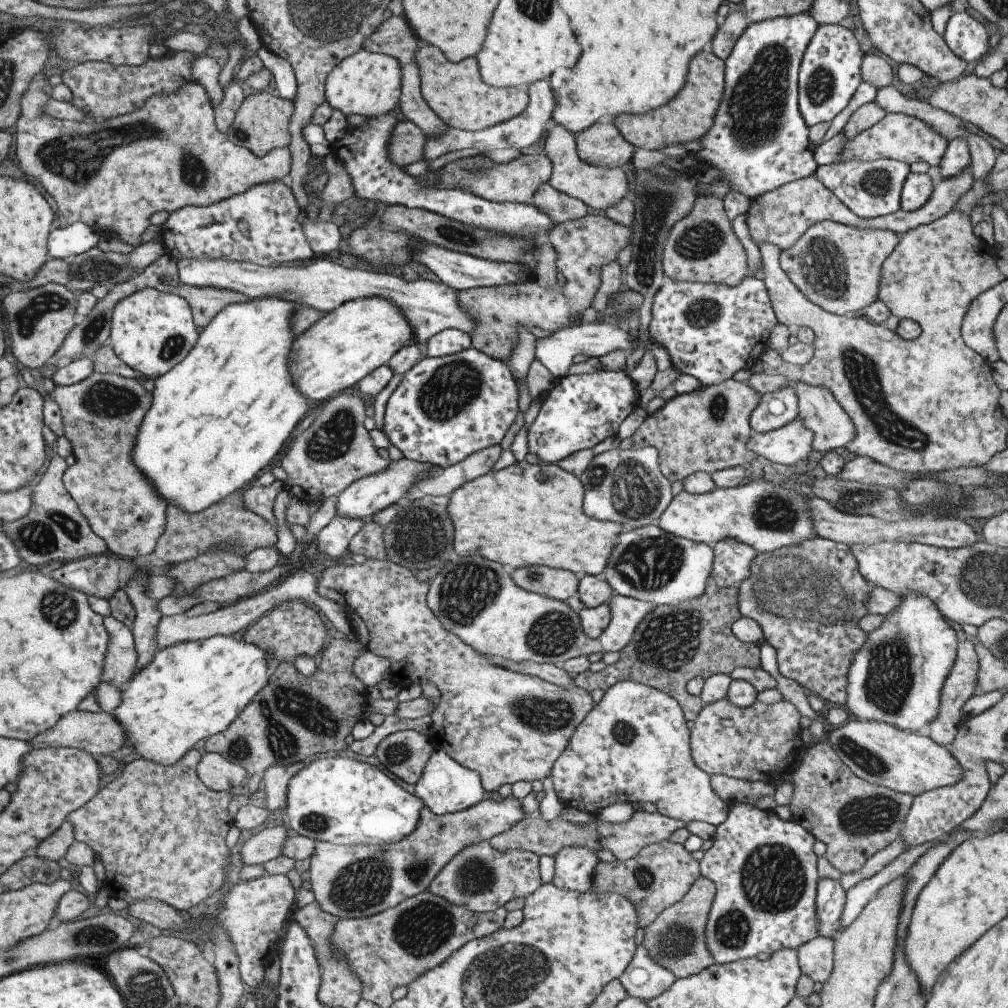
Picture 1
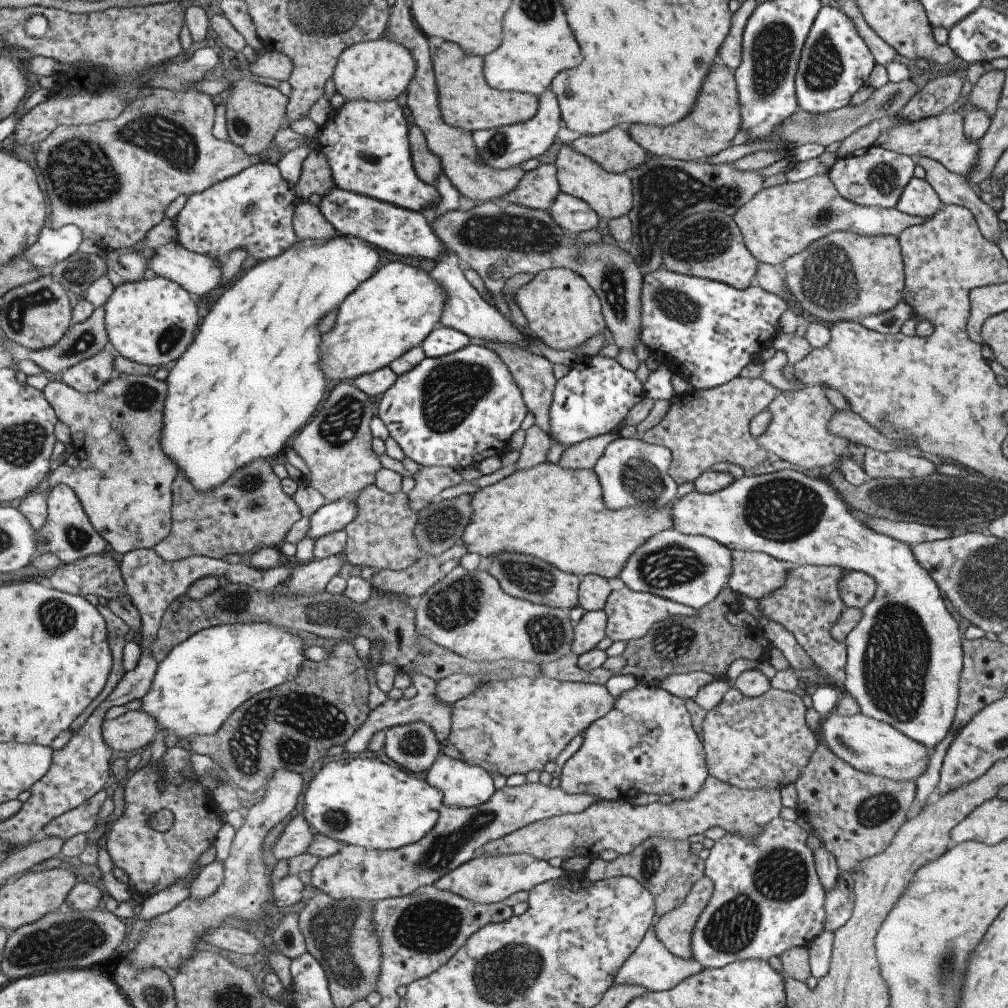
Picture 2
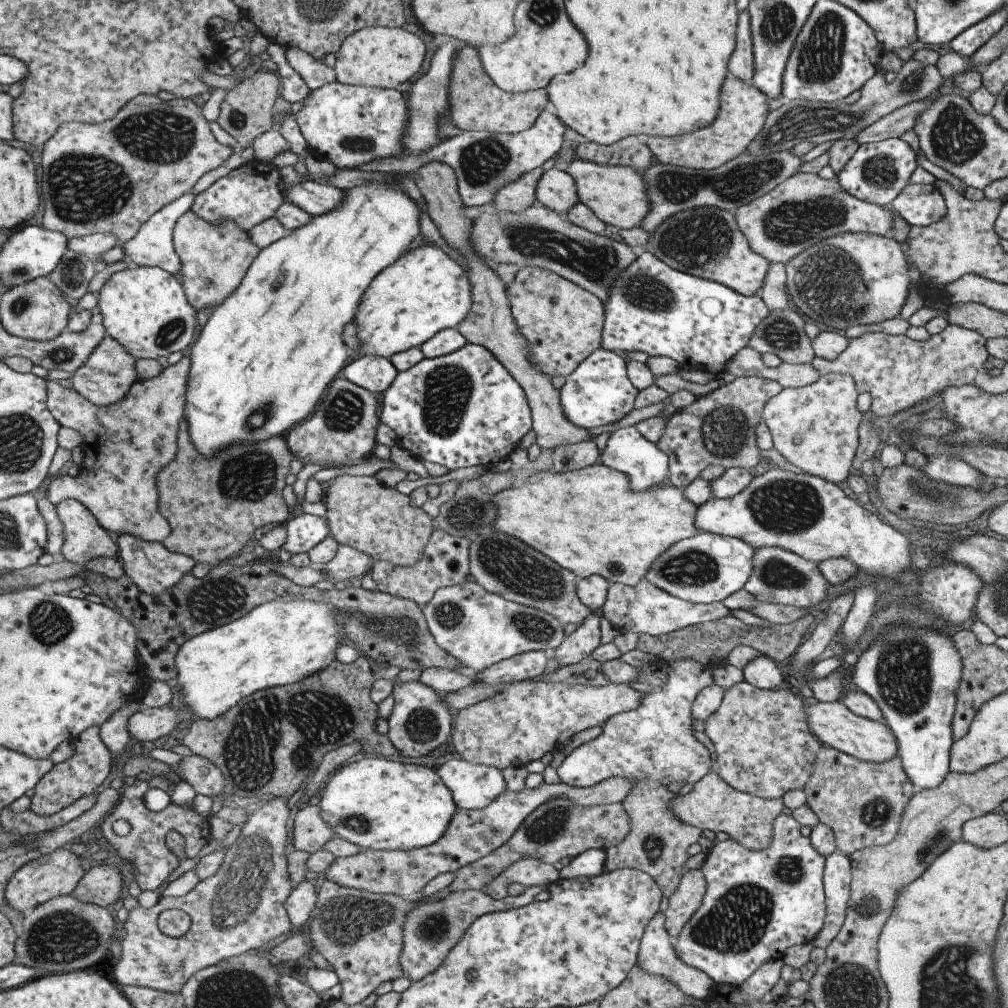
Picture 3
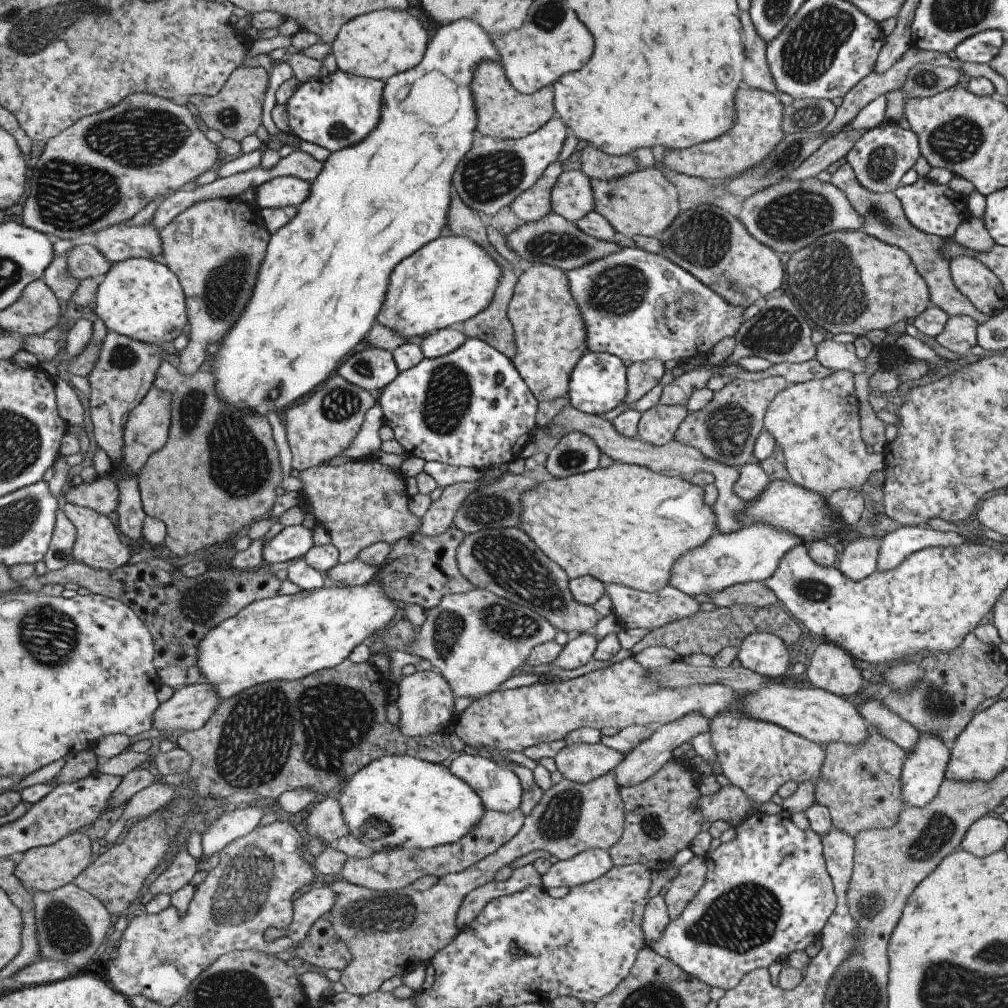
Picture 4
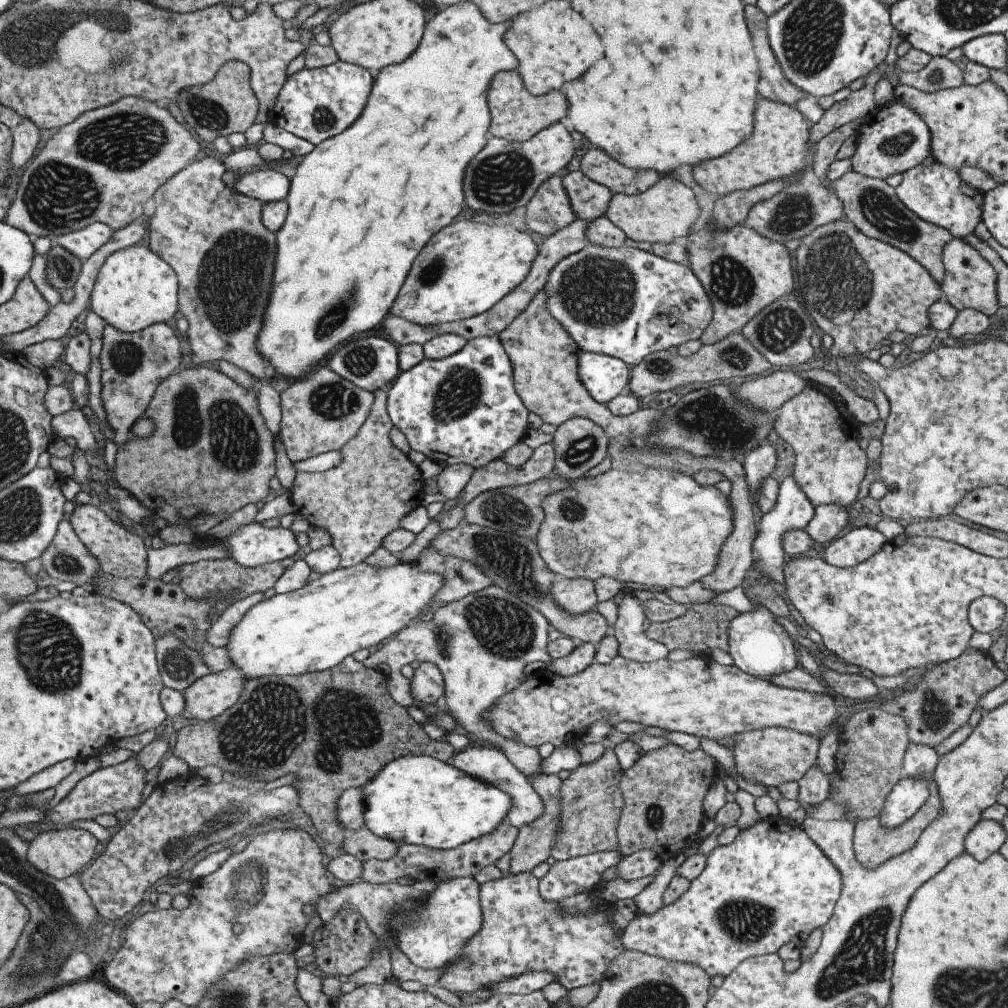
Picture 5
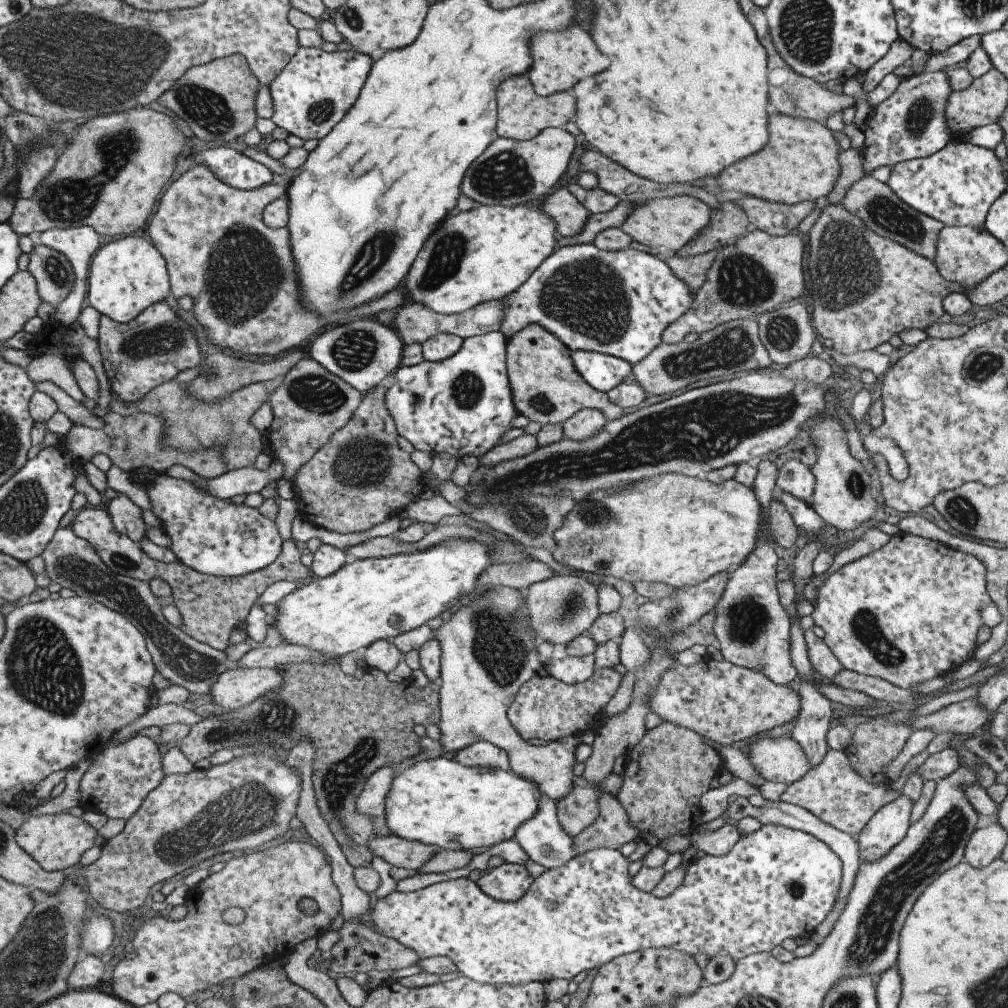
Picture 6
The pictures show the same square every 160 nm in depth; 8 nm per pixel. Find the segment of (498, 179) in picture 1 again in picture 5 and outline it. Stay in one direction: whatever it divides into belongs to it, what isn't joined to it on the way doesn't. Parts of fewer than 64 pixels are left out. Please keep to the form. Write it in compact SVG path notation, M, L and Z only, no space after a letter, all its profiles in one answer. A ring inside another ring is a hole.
M571 171L562 178L562 187L575 219L592 221L604 214L611 192L590 181L581 171Z

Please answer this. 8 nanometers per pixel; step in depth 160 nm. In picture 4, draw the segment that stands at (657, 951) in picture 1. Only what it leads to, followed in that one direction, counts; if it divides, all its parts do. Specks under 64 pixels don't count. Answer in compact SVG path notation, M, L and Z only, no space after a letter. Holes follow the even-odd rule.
M694 855L670 880L663 901L668 913L668 919L675 920L687 902L697 894L697 890L705 882L705 861L703 856Z

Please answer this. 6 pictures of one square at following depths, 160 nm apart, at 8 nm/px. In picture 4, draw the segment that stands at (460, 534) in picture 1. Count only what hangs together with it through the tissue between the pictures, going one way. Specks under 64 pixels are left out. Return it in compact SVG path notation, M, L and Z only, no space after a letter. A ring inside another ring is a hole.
M613 461L607 468L538 482L519 496L519 526L537 549L557 564L568 579L591 576L604 586L617 584L641 592L655 592L669 585L671 564L689 550L701 546L716 532L718 523L711 507L703 502L703 487L665 476L643 466Z

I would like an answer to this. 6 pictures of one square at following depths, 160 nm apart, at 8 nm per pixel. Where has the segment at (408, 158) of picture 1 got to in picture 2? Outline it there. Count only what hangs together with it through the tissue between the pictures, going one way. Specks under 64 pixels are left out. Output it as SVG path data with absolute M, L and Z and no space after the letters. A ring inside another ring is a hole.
M407 125L408 152L416 177L434 186L434 180L442 173L439 159L429 152L423 133L415 125Z

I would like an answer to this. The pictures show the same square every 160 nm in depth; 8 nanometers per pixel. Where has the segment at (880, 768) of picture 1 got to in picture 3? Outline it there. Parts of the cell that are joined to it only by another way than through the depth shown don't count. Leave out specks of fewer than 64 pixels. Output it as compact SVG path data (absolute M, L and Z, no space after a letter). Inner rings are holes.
M805 700L805 702L804 711L808 729L816 736L821 746L834 748L868 763L882 763L897 756L898 746L894 734L886 724L854 715L840 700L828 703L817 703L813 700Z

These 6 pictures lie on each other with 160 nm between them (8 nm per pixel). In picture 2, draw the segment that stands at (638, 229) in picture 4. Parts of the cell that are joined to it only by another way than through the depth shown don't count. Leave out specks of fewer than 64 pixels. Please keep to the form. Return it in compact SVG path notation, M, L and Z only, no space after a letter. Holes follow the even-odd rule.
M562 144L555 156L554 165L556 168L557 182L559 183L558 190L572 197L578 198L588 204L598 218L614 219L621 215L627 215L632 203L632 184L627 173L608 173L599 165L591 162L582 154L576 153L571 146Z

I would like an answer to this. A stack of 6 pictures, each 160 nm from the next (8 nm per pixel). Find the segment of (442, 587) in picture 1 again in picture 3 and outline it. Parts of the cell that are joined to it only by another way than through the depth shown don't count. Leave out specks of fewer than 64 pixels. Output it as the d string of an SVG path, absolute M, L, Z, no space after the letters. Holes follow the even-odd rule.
M470 577L462 583L437 589L429 602L426 602L420 609L434 642L447 651L447 654L456 658L460 662L460 668L456 670L466 674L475 674L496 662L527 651L551 653L565 638L563 625L555 617L542 610L505 600L498 594L486 591ZM643 578L638 580L638 583L633 586L611 583L606 590L606 600L599 612L602 616L605 616L609 624L616 628L619 633L623 631L652 637L702 622L716 621L730 615L729 609L725 608L722 601L696 605L671 596L668 592L649 584Z

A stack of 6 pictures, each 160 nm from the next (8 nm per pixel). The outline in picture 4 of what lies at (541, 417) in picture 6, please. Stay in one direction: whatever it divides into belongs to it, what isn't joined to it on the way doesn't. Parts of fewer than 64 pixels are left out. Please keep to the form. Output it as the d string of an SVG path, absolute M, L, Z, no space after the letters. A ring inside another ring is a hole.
M550 265L527 268L515 282L506 314L513 330L513 342L515 342L515 356L511 358L511 362L525 386L529 388L531 396L537 402L551 401L555 398L569 400L567 396L569 376L579 358L587 352L587 344L585 344L583 318L579 314L575 300L569 294L569 284L563 271ZM657 404L640 413L635 437L649 445L663 445L675 436L675 430L688 412L683 406Z

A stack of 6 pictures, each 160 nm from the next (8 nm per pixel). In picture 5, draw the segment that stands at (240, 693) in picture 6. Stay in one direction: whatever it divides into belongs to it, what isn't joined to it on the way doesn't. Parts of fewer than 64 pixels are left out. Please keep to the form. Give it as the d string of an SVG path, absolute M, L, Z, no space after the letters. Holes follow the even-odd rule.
M236 666L217 673L207 673L205 676L194 680L185 690L182 690L184 705L181 713L185 718L195 718L196 722L215 718L235 702L246 682Z

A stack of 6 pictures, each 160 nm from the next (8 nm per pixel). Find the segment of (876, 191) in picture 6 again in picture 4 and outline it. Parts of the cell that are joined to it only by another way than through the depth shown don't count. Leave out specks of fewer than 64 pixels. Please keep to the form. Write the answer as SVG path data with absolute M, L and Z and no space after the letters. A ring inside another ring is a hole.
M847 163L841 164L830 175L829 182L845 194L851 208L863 218L863 226L859 228L859 231L865 232L867 236L871 236L883 243L895 246L907 254L907 257L911 260L911 264L915 266L917 274L921 276L921 279L927 286L929 301L932 305L941 308L949 317L969 316L969 318L973 318L977 322L977 325L989 320L990 316L985 316L985 314L981 316L955 289L954 283L950 278L947 258L943 258L943 254L939 252L939 246L943 244L943 238L926 234L915 228L915 226L912 226L909 220L905 218L901 204L897 200L897 196L893 194L893 191L875 193L865 190L865 188L859 186L859 182L855 179Z

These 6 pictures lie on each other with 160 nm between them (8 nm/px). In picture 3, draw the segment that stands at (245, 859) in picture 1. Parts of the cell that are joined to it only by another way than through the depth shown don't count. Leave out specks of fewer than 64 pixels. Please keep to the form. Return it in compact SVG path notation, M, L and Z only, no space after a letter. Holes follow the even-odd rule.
M307 804L301 807L293 818L293 846L301 852L318 851L333 836L334 832L321 820L318 806Z

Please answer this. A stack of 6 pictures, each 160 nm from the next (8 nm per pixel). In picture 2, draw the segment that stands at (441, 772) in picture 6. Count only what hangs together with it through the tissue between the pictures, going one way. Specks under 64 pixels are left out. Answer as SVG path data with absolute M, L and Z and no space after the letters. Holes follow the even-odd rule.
M347 759L331 761L318 769L303 796L302 817L311 830L345 845L357 845L371 850L393 850L414 843L435 824L442 794L429 786L422 776L397 770L378 759Z

